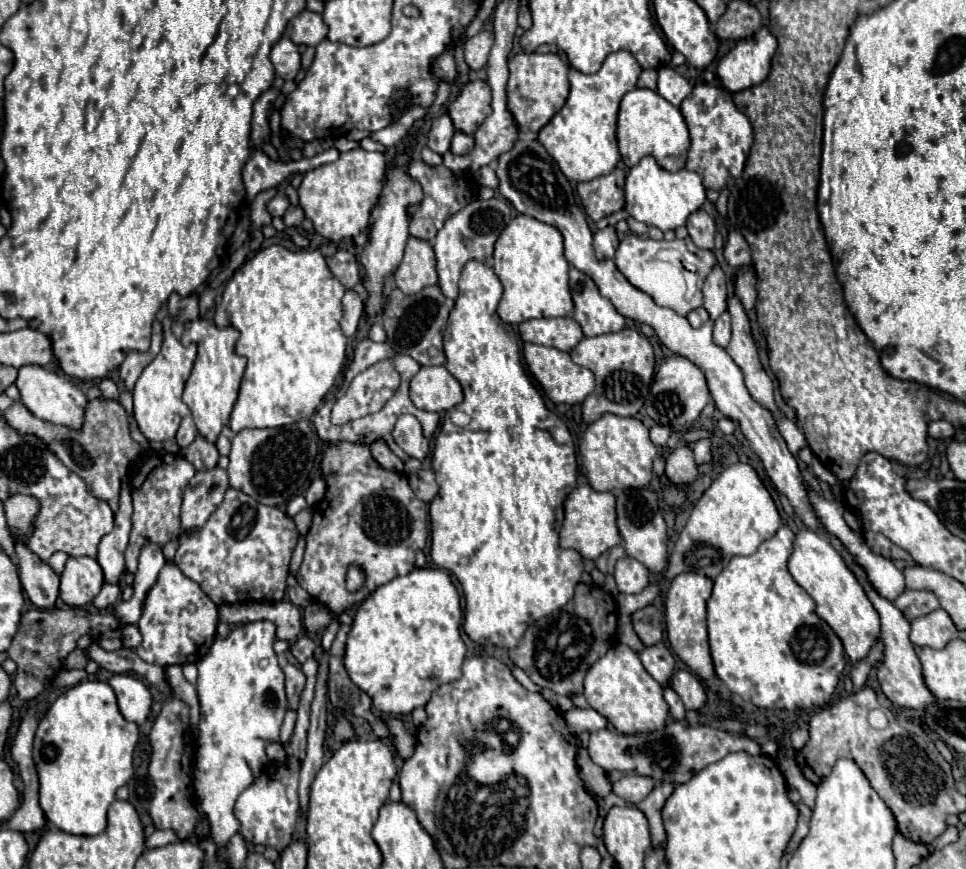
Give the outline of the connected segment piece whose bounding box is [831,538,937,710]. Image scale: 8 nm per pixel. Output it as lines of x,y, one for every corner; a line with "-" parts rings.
831,538
831,544
843,554
845,562
847,562
849,568
855,572
855,576
857,576
859,582
863,584
869,600
873,602
875,610
877,610
879,616
881,616
881,640
883,640
883,644
885,644
885,654
883,654
881,666
879,666
879,670
877,670
877,680
879,680
879,684
881,684
883,694
885,694
895,706
905,706
905,708
913,708
913,710
925,710
927,706
937,704
935,696
931,694
931,690
927,688
927,684
925,684
925,680
923,680
921,662
919,662
919,658
917,658
917,654
915,654
915,648
913,648
913,644
909,642
909,620
899,612
899,608
895,608
893,602
881,598
881,596
869,586
869,582
865,580
863,570
853,562
853,558
847,554
847,550
841,546
841,542
839,542
837,538

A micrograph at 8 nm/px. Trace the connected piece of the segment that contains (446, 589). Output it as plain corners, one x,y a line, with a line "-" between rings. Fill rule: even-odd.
415,568
407,576
379,586
359,608
351,624
345,644
343,664
351,680
371,698
373,706
383,714
405,716
425,706
439,684
457,680
465,660
465,644
461,640
461,596
449,574
439,568

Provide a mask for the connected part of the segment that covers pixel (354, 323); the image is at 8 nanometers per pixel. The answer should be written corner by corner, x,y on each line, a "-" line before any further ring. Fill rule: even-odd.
347,290
343,296
343,318
341,328
347,336
353,336
357,332
359,320
363,314
363,300
355,290

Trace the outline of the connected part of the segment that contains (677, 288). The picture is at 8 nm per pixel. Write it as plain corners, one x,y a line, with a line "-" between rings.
629,234
617,248
615,264
619,272
639,290
649,294
659,306
667,306
681,316
687,316
691,310
703,304
701,286
715,264
715,256
711,250
703,250
693,244
691,238
687,240
651,240
641,238
637,234

